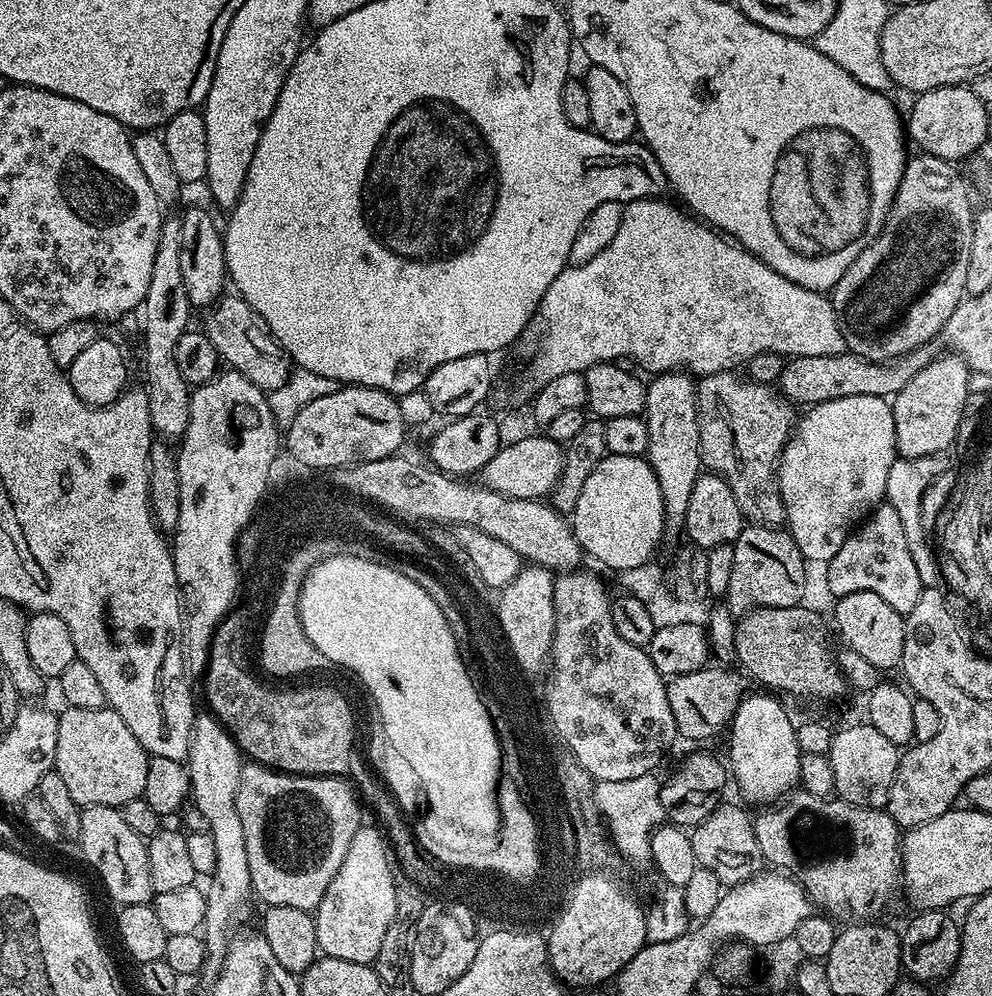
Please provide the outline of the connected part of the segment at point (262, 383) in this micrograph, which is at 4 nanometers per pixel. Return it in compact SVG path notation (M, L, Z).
M225 294L205 316L208 317L202 324L202 331L210 338L217 357L223 363L225 360L228 363L225 365L231 371L254 382L254 386L258 386L265 394L278 390L278 386L287 382L294 371L294 365L283 346L268 331L262 314L258 314L250 302L246 302L239 294Z

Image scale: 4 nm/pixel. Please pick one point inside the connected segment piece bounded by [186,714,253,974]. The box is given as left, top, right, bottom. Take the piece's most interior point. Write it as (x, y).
(214, 761)

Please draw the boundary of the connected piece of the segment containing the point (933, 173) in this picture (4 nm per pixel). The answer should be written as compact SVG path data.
M916 154L913 160L911 157L904 165L904 173L900 179L898 190L894 194L894 202L888 211L884 229L874 238L874 242L870 242L870 246L866 246L866 250L862 250L862 254L858 254L858 258L854 258L854 262L850 262L846 274L842 274L842 278L838 278L838 282L830 290L832 309L836 311L845 349L852 355L860 356L863 360L873 360L875 364L891 362L897 356L905 356L907 352L920 347L921 344L935 341L939 337L940 331L944 329L944 324L950 318L950 314L954 314L954 310L960 305L960 301L965 299L966 265L970 263L974 207L972 208L972 200L968 197L968 188L970 192L969 181L965 179L962 172L962 177L960 177L960 172L956 168L959 167L953 161L943 160L937 156Z

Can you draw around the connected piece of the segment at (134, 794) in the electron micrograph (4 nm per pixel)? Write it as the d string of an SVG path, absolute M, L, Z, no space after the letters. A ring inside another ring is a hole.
M107 706L98 710L65 707L63 711L59 713L54 771L62 778L62 782L66 782L66 790L70 790L70 798L74 798L74 802L79 804L81 809L99 804L121 809L126 802L141 799L146 790L146 770L150 757L138 742L138 738L130 734L126 722L122 722L122 718L118 718L115 710Z

